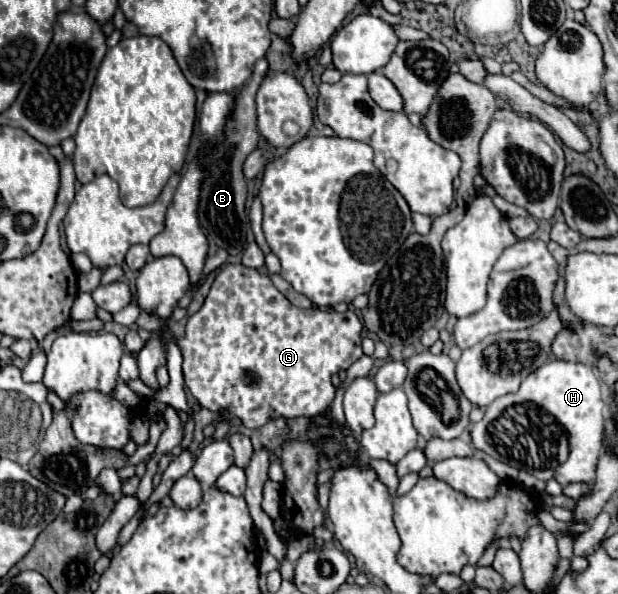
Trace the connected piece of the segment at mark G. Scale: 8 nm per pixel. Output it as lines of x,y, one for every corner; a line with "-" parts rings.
225,265
217,273
217,277
215,277
215,281
211,285
211,291
209,291
203,307
195,315
189,317
185,335
181,339
177,339
177,347
181,349
181,355
183,355
185,385
189,387
193,397
199,401
199,405
209,409
209,411
215,411
215,413
227,411
231,417
241,419
241,423
245,427
249,427
249,429
257,429
257,427
269,423
271,419
293,419
293,417
315,417
315,415
319,415
321,411
325,411
331,405
331,401
335,397
335,387
331,383
331,377
337,375
339,371
347,371
363,355
363,349
361,349
361,321
355,315
355,311
327,313
327,311
315,309
315,307
299,309
299,307
291,305
289,299
281,291
277,291
273,287
273,283
271,283
267,273
263,273
259,269
245,267
245,265

